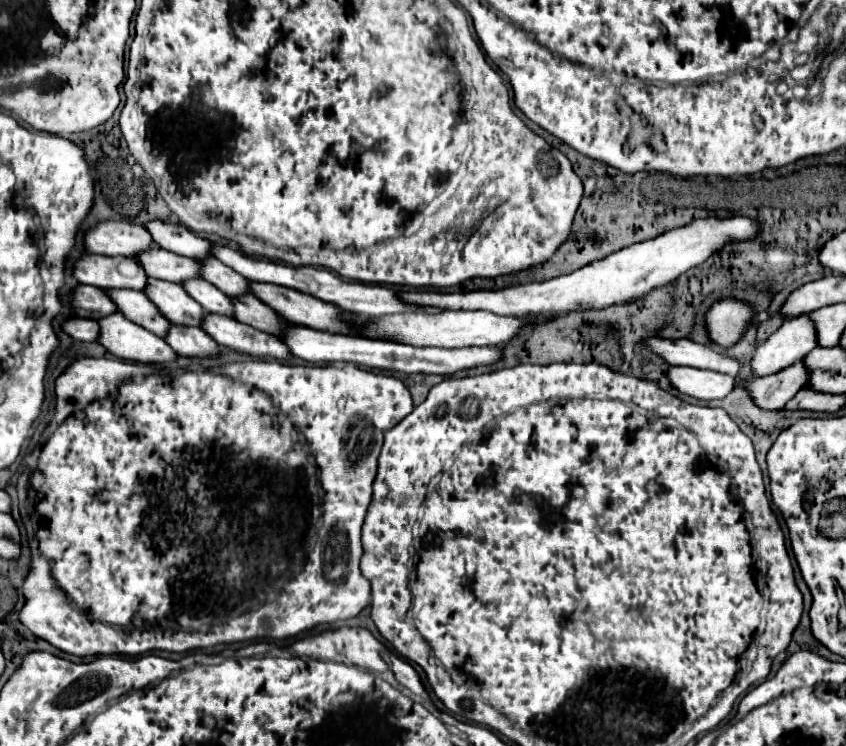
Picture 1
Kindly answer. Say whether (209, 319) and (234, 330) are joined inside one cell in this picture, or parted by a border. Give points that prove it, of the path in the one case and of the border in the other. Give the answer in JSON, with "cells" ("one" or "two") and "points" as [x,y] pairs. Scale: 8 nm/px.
{"cells":"one","points":[[229,327]]}

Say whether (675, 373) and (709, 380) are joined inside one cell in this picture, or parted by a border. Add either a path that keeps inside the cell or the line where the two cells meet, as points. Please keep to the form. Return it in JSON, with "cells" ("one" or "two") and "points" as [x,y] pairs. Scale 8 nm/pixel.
{"cells":"one","points":[[692,374]]}

